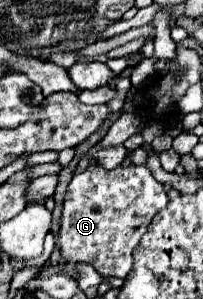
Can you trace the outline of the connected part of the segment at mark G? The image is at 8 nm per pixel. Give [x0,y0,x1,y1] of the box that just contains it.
[58,165,168,277]

